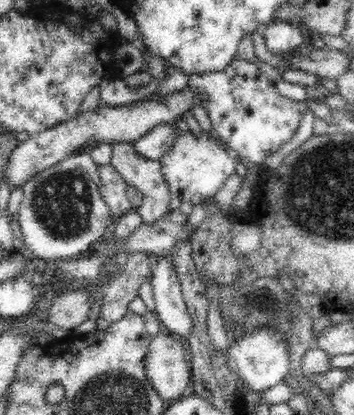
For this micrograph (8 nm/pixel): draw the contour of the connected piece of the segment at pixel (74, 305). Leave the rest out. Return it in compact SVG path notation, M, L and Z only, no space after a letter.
M71 288L58 294L49 307L49 321L62 329L72 331L90 315L89 295L80 288Z

